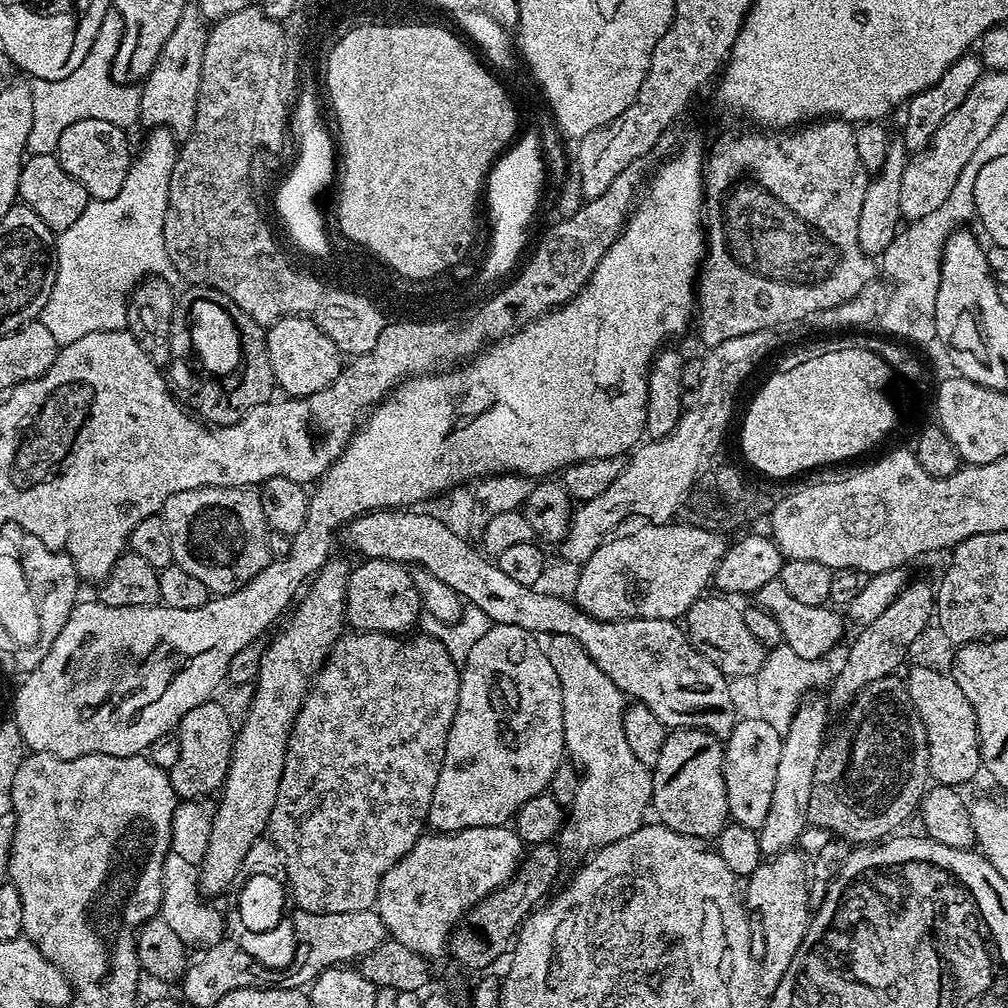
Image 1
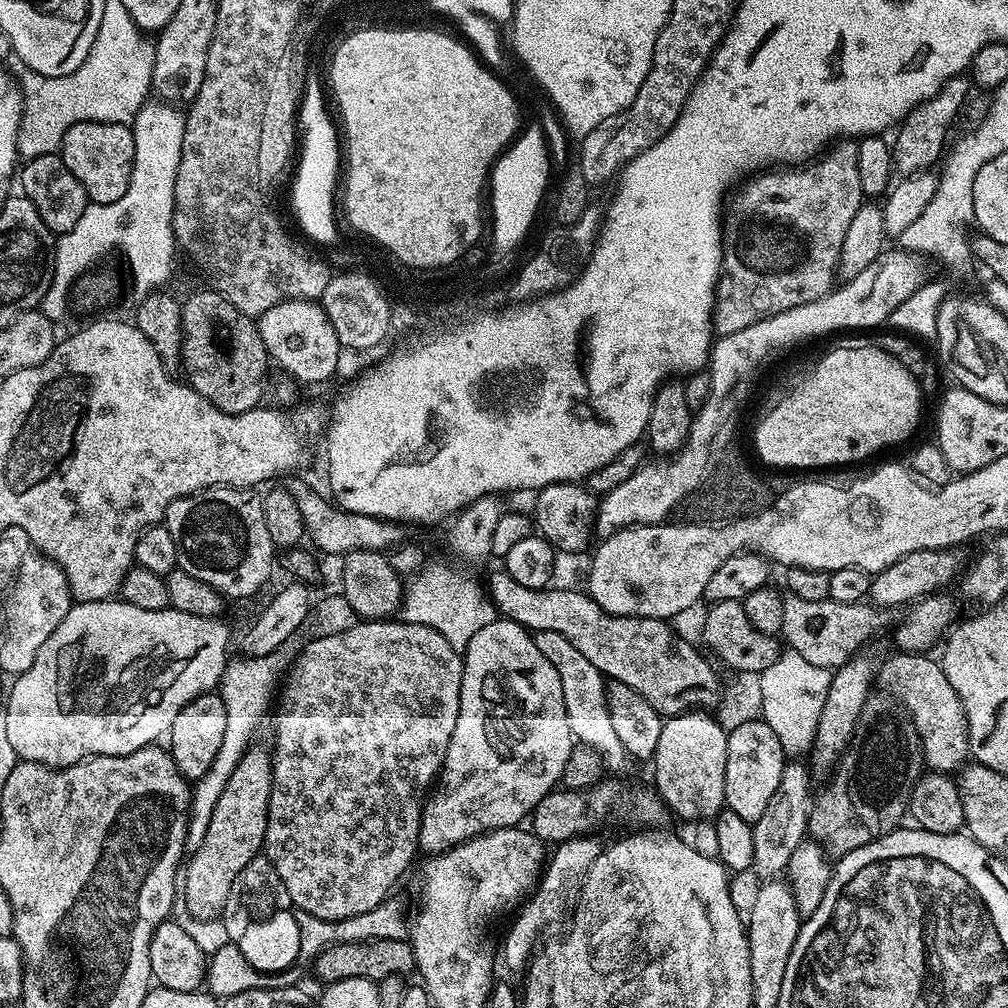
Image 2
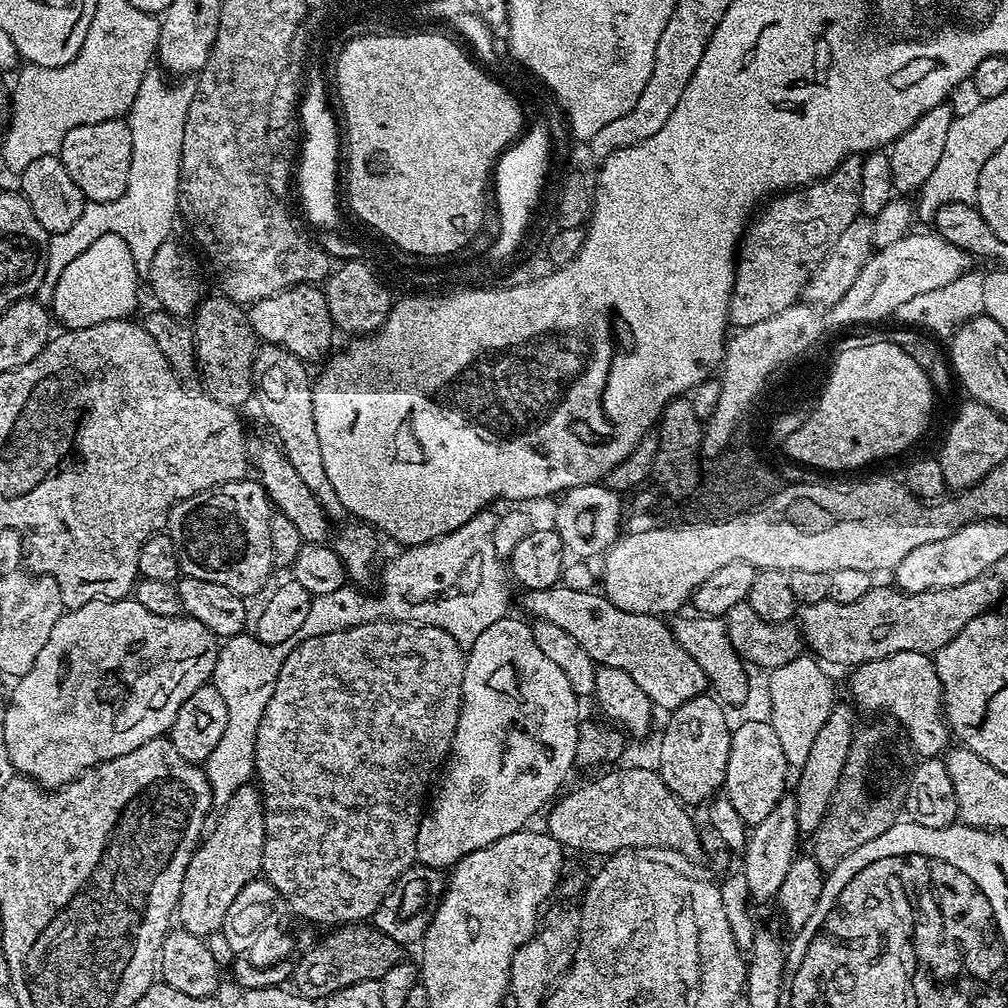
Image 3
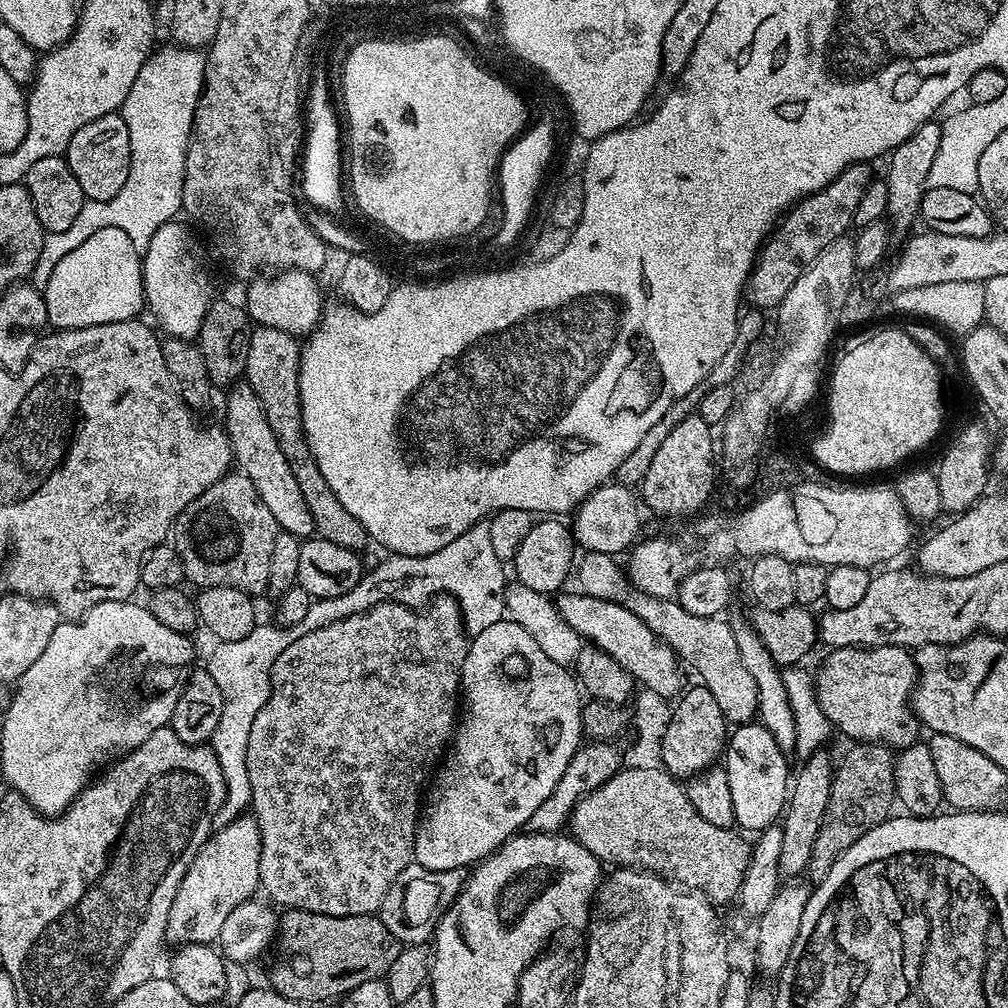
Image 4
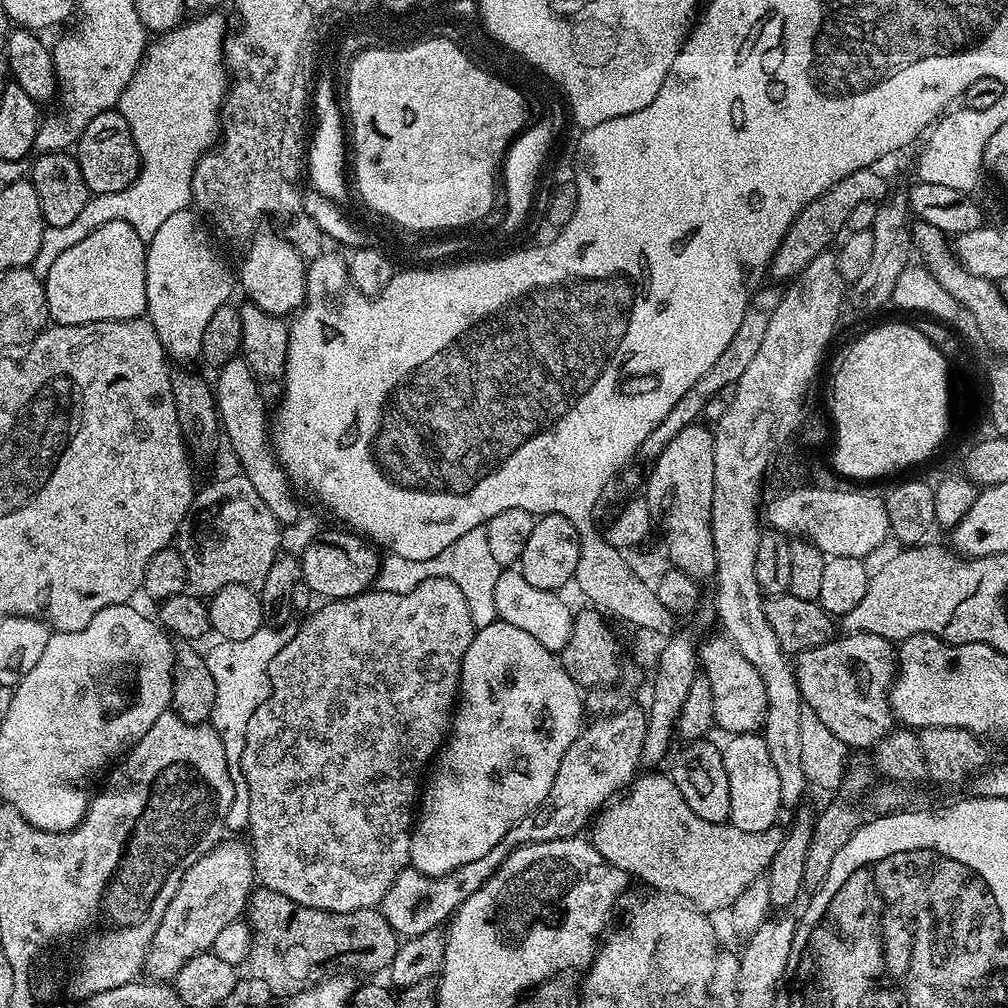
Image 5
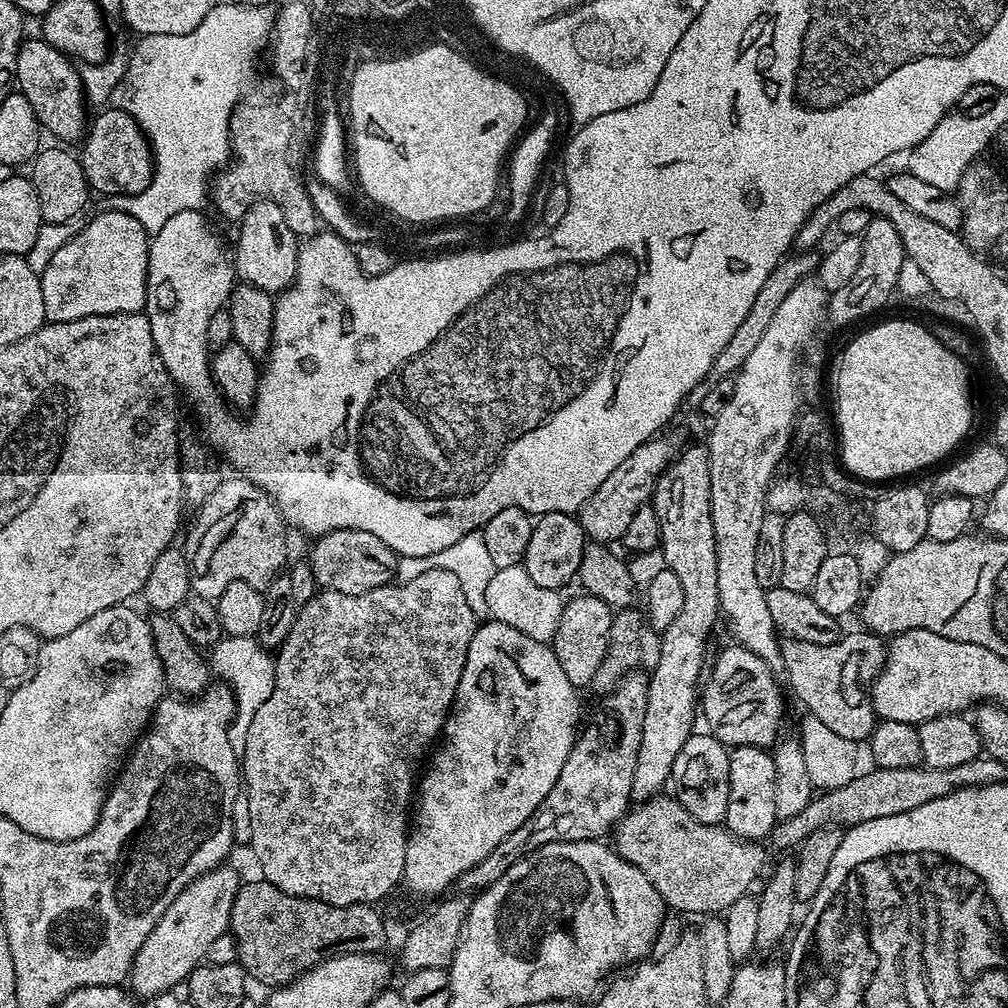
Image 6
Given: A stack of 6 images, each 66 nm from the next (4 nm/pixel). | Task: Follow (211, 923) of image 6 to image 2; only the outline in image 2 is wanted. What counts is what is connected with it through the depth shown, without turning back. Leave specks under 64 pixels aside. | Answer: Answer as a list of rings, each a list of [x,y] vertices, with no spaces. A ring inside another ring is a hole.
[[[259,742],[245,750],[237,769],[213,806],[210,824],[200,844],[187,857],[186,880],[182,882],[182,904],[194,919],[214,920],[223,913],[240,875],[255,856],[261,855],[272,793],[272,753]]]

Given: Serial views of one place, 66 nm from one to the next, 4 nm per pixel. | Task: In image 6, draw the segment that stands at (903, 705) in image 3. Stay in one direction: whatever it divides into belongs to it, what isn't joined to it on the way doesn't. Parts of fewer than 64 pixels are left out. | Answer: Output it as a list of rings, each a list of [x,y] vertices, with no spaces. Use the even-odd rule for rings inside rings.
[[[859,631],[849,636],[848,633],[841,635],[834,644],[785,639],[780,645],[780,653],[784,663],[783,675],[788,676],[793,694],[804,703],[804,712],[818,718],[839,737],[864,742],[878,723],[868,687],[882,670],[886,644],[875,632]],[[848,664],[852,664],[852,680],[848,677]]]

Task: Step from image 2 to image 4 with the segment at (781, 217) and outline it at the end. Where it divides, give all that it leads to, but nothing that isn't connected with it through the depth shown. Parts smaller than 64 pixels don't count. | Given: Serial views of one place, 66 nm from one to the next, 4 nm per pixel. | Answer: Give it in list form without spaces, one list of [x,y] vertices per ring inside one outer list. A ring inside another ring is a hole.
[[[851,164],[834,182],[830,182],[822,190],[810,194],[805,200],[797,200],[787,212],[784,213],[779,224],[772,229],[767,240],[760,248],[756,258],[756,265],[748,275],[746,285],[746,300],[756,310],[775,309],[790,294],[790,286],[798,282],[798,278],[840,236],[845,235],[853,227],[854,210],[858,210],[858,198],[870,186],[874,178],[873,165]]]

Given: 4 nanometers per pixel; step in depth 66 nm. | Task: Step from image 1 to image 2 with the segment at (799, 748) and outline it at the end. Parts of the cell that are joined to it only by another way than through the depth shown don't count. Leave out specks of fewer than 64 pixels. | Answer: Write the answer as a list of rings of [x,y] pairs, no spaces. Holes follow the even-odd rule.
[[[785,763],[782,770],[782,782],[778,782],[778,790],[770,798],[762,818],[752,824],[752,842],[750,845],[750,868],[760,878],[776,878],[787,869],[790,854],[808,836],[808,814],[814,803],[814,783],[807,763]]]

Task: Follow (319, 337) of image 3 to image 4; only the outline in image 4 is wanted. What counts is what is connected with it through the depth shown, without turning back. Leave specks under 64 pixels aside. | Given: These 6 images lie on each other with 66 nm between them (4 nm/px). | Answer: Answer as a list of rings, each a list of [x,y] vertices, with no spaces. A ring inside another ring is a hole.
[[[297,268],[277,271],[275,274],[261,274],[247,285],[246,309],[253,325],[261,328],[284,330],[286,334],[304,338],[320,323],[326,301],[320,297],[320,284],[315,275]]]

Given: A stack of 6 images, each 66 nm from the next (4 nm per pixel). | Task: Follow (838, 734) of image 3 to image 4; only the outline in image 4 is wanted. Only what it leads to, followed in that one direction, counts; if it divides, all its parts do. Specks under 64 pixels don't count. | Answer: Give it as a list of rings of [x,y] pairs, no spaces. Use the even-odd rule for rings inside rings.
[[[824,750],[813,752],[800,765],[800,773],[797,776],[795,773],[791,781],[786,807],[782,813],[782,851],[778,854],[778,870],[784,878],[800,878],[807,873],[810,854],[814,854],[814,838],[818,838],[822,818],[826,818],[834,775],[834,760]]]

